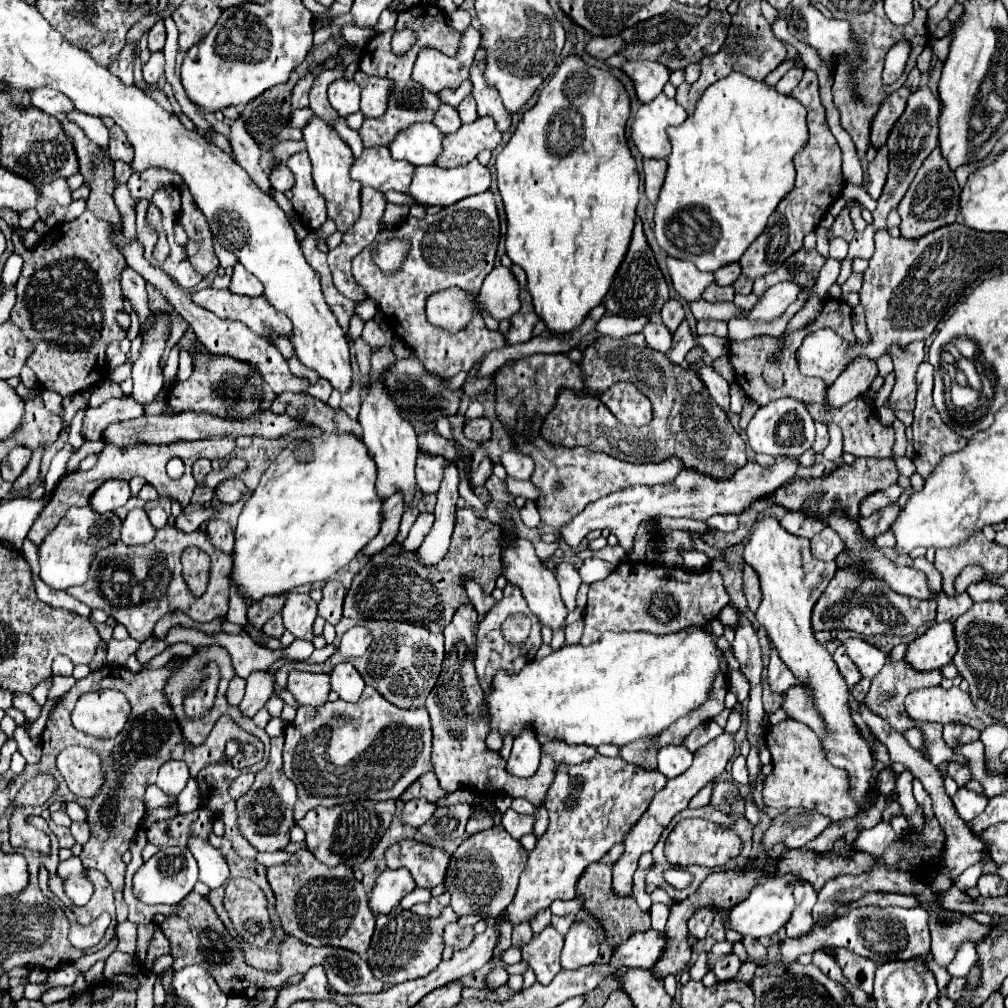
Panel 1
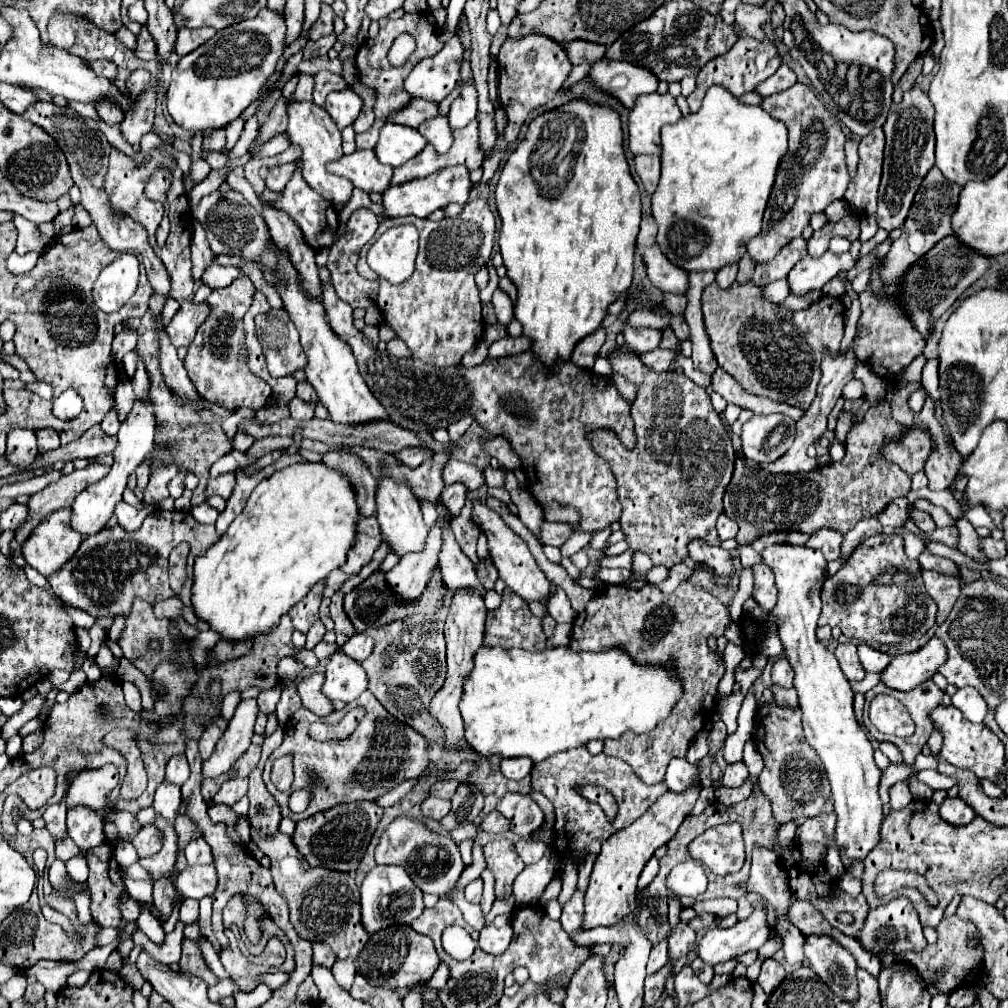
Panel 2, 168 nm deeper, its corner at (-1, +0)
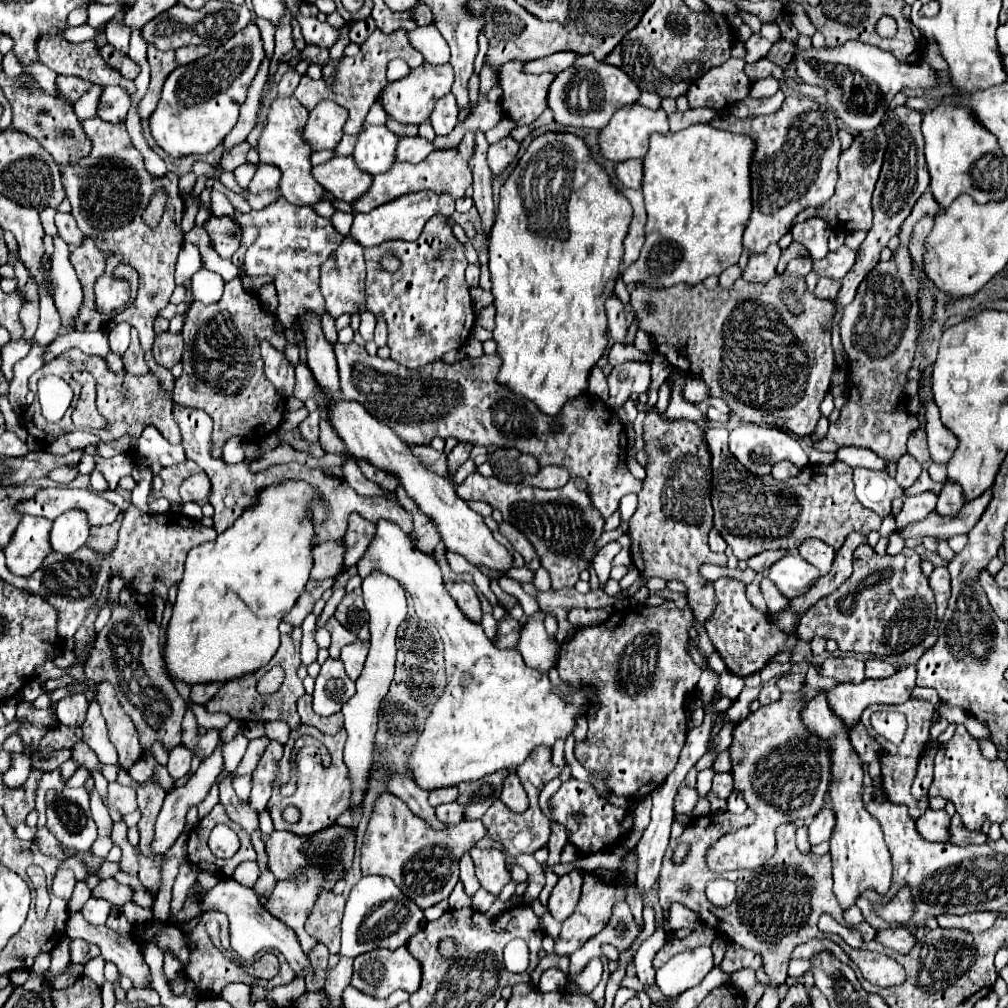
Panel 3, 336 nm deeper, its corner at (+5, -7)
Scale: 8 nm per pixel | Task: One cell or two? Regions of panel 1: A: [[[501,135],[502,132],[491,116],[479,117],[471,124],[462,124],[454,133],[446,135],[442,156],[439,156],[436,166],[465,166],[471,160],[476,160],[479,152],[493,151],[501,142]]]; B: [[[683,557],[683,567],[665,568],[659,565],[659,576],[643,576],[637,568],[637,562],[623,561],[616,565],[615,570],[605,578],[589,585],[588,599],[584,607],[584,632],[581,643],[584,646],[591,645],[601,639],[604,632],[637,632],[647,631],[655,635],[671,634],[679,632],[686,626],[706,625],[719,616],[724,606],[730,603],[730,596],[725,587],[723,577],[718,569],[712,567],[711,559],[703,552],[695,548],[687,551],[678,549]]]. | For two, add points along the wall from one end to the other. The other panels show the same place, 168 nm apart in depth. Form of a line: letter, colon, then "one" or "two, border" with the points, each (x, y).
A: one
B: two, border (709, 566), (697, 571), (691, 571), (683, 567)

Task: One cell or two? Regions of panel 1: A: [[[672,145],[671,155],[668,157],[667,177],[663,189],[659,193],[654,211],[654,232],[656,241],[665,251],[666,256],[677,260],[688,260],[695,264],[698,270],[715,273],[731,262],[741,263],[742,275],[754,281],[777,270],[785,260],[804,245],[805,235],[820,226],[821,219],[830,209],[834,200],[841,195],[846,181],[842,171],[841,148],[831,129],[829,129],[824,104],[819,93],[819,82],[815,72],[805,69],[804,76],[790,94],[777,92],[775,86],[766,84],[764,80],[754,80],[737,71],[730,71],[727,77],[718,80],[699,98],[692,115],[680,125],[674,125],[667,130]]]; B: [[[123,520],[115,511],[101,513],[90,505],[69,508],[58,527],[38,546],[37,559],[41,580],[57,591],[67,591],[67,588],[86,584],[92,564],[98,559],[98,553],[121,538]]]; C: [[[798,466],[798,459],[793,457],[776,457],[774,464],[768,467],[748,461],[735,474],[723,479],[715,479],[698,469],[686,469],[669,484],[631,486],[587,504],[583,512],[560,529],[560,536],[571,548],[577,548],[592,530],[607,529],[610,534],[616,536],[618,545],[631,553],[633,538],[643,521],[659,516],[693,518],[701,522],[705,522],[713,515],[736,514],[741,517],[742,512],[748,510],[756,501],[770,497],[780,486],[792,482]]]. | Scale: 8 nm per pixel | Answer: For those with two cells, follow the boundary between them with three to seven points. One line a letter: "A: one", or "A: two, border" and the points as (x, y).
A: two, border (789, 95), (806, 109), (807, 143), (793, 157), (793, 186), (738, 261)
B: one
C: one

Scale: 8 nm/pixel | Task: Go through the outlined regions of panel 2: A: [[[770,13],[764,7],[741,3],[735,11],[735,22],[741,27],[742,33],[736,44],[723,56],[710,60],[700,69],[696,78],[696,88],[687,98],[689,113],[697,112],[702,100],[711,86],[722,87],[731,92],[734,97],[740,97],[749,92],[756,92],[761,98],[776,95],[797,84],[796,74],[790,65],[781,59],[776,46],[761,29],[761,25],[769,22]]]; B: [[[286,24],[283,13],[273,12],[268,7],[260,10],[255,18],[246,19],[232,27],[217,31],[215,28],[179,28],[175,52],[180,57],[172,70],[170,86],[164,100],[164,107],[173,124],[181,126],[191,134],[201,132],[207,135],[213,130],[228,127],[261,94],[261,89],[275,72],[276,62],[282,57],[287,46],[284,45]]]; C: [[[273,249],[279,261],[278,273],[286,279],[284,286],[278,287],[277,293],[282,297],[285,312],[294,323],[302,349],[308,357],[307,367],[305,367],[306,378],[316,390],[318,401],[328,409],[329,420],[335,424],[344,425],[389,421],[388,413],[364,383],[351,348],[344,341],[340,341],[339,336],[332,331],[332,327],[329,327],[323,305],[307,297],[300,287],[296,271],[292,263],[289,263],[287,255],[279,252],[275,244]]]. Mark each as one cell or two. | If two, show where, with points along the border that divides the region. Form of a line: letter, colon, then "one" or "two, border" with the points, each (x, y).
A: two, border (785, 61), (774, 73), (761, 81), (753, 91)
B: two, border (216, 30), (209, 39), (180, 57)
C: one

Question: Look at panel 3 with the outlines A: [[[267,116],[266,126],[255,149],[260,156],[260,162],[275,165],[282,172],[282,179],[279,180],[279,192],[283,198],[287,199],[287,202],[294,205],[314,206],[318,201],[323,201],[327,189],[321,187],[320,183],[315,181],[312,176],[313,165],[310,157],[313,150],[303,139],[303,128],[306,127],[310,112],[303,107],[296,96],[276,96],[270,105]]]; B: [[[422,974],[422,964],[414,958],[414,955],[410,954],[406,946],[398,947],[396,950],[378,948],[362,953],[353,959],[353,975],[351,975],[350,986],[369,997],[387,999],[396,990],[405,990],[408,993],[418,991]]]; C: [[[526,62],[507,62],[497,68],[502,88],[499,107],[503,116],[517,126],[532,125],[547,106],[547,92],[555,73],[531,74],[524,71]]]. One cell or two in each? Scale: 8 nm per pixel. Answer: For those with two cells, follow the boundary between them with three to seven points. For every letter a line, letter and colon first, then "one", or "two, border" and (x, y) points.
A: one
B: one
C: one

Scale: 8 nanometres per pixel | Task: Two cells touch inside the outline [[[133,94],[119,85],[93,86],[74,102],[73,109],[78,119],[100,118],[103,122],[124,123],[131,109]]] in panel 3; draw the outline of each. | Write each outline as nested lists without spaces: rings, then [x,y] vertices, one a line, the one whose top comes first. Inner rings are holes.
[[[93,86],[87,89],[86,93],[74,102],[73,109],[78,119],[83,122],[85,119],[98,118],[98,105],[102,96],[101,86]]]
[[[109,85],[102,90],[98,105],[98,118],[108,123],[124,123],[131,109],[133,94],[119,85]]]

